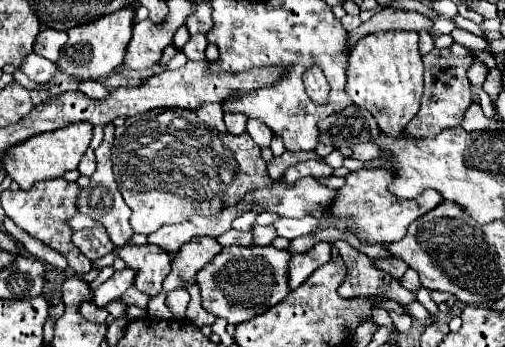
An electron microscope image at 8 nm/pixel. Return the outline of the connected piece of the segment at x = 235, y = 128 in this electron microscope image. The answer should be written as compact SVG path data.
M225 113L225 125L227 125L229 133L241 135L245 131L245 125L247 125L247 115L243 115L243 113Z

